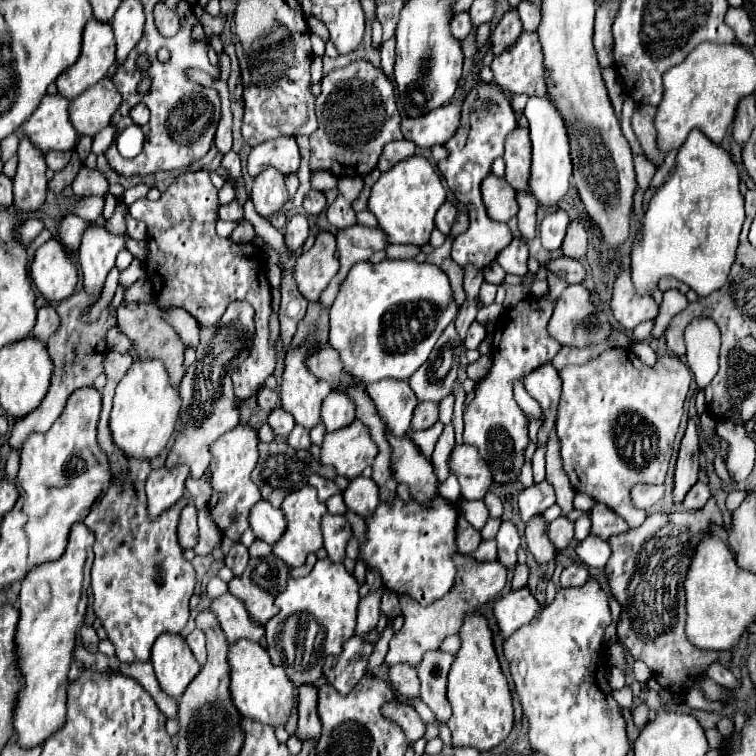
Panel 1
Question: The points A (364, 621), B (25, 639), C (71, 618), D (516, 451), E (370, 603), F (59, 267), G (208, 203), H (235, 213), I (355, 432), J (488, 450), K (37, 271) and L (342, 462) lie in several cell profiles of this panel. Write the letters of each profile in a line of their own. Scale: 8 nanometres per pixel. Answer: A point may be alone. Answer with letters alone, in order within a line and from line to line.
A E
B C
D J
F K
G
H
I L

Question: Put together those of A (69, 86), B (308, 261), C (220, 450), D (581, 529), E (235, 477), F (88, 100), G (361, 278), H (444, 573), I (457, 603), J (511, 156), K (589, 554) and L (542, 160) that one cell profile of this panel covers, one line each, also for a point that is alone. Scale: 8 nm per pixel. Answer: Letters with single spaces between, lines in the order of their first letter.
A
B
C E
D
F
G
H
I
J
K
L

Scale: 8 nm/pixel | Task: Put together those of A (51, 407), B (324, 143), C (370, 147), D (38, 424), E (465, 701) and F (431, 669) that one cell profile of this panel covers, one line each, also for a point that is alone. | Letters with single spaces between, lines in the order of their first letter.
A D
B C
E
F

